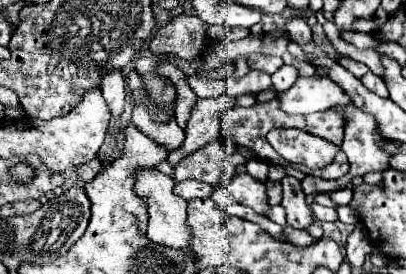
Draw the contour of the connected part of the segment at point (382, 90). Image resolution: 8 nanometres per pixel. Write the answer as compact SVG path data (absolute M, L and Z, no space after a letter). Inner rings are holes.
M368 71L360 81L362 81L364 87L370 89L372 93L376 93L376 95L380 95L380 97L388 97L388 87L386 87L384 79L378 77L378 75L374 75L372 71Z

